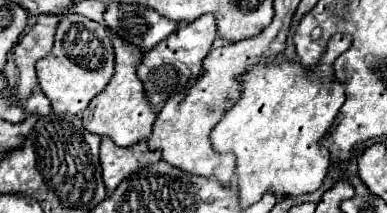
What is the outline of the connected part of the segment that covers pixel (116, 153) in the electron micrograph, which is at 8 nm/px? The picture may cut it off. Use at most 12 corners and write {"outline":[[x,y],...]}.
{"outline":[[102,138],[100,164],[112,192],[154,152],[146,140],[120,148]]}

